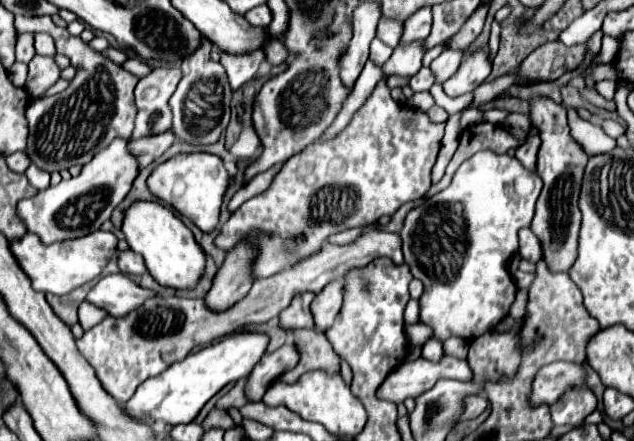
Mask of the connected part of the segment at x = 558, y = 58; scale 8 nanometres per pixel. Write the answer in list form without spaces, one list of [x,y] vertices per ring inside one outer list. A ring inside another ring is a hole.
[[[551,41],[537,47],[521,65],[519,75],[543,81],[555,81],[563,73],[577,69],[587,55],[587,45],[567,47],[561,41]]]

